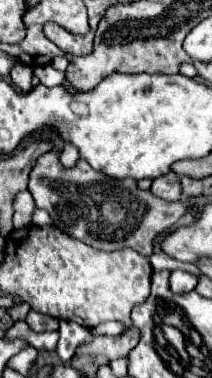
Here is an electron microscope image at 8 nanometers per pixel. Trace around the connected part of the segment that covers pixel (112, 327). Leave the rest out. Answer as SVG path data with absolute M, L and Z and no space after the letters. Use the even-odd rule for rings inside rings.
M111 321L111 323L103 323L103 325L99 325L99 327L93 327L93 329L89 329L89 331L91 331L91 337L95 337L95 335L121 335L123 329L125 329L125 327L123 327L121 323Z

